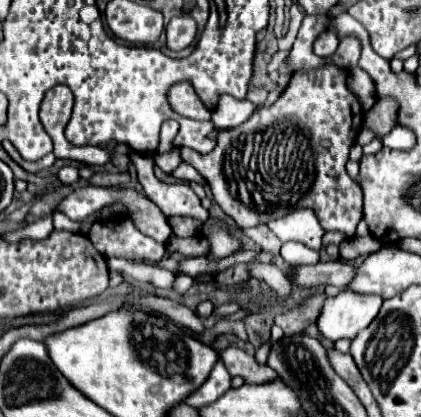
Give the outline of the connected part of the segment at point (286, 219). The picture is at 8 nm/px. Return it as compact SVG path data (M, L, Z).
M300 208L282 216L280 220L272 220L268 228L282 240L282 242L302 242L308 248L320 250L320 240L324 230L320 228L316 214L310 208Z

